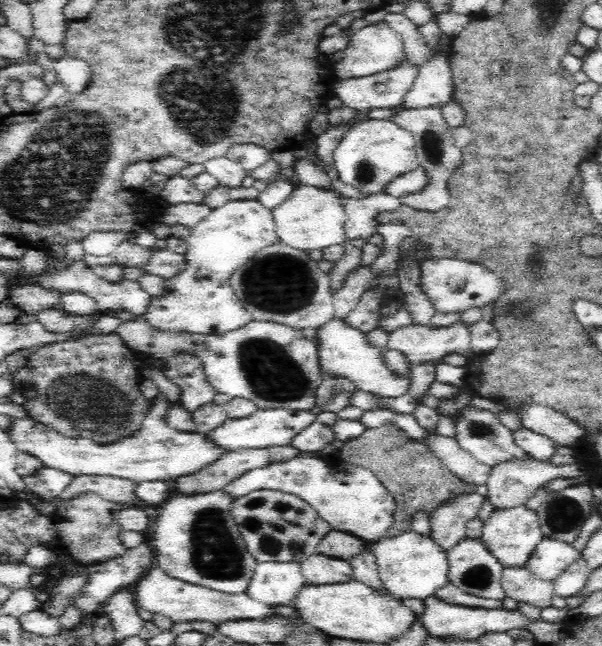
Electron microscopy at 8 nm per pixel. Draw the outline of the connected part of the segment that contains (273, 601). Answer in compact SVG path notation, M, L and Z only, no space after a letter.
M260 563L247 594L267 606L293 607L306 586L308 585L301 564Z

